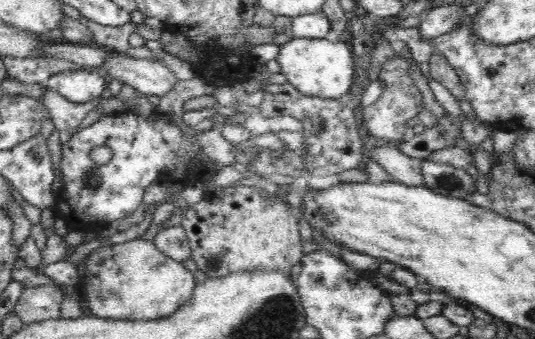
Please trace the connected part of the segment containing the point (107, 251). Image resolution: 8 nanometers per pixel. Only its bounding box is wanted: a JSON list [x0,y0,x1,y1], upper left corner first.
[81,238,193,319]

